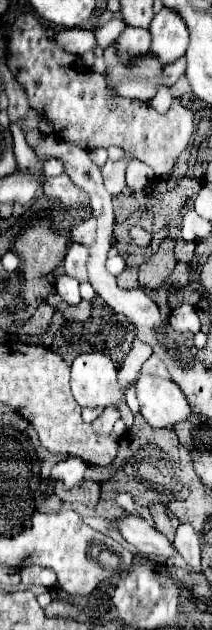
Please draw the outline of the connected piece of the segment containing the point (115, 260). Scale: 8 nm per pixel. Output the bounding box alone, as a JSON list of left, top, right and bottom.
[106,255,126,276]

